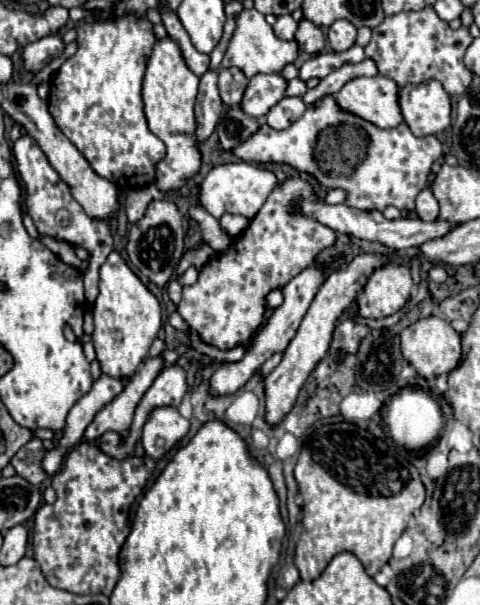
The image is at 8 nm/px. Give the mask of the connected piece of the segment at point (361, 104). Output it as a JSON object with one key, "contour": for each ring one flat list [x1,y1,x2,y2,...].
{"contour":[[356,77,336,93,336,101,344,111,350,111,380,129,398,127,404,117,398,109,398,85,388,77]]}

